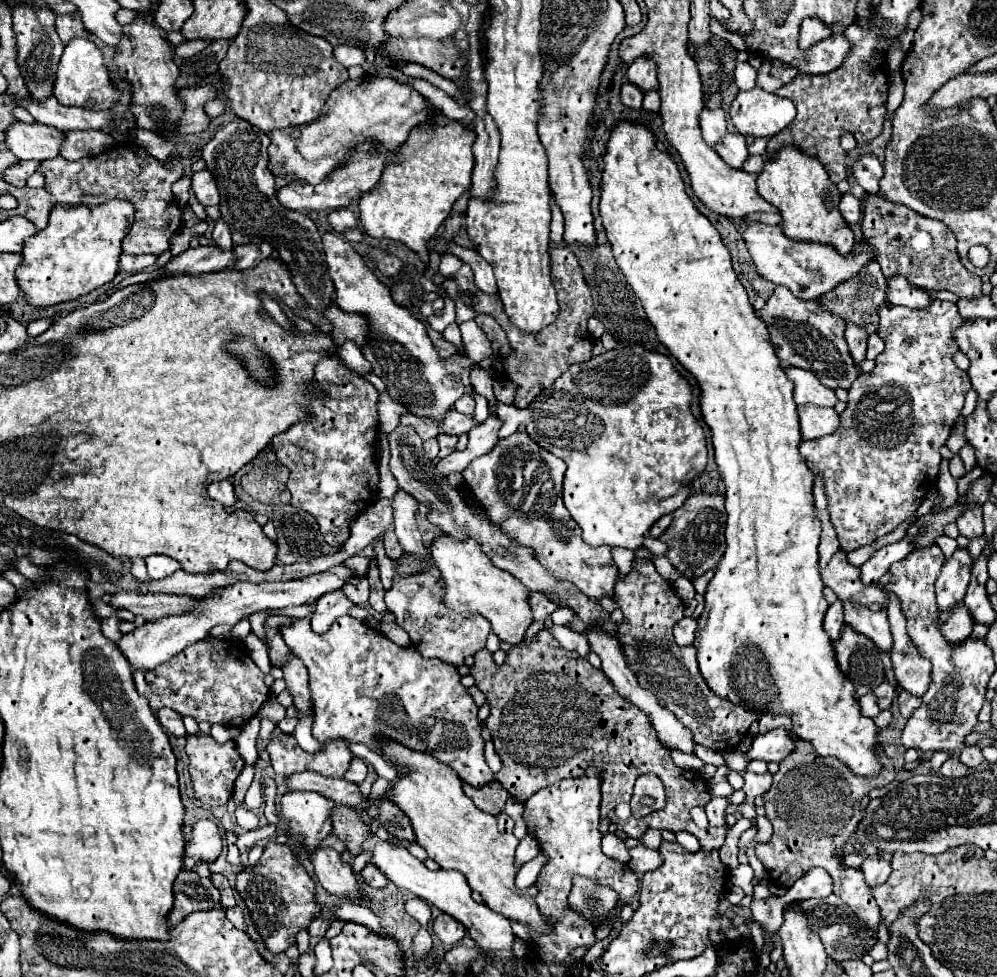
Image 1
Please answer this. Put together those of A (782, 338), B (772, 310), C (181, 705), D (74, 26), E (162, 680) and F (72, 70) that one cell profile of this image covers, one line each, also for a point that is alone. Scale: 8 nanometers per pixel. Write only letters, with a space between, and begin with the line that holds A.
A B
C E
D
F

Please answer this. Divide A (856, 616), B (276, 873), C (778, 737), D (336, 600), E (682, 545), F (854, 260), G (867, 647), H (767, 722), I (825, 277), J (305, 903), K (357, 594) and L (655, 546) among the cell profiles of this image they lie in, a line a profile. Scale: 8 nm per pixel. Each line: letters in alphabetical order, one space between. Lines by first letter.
A
B J
C
D
E
F I
G
H
K
L

